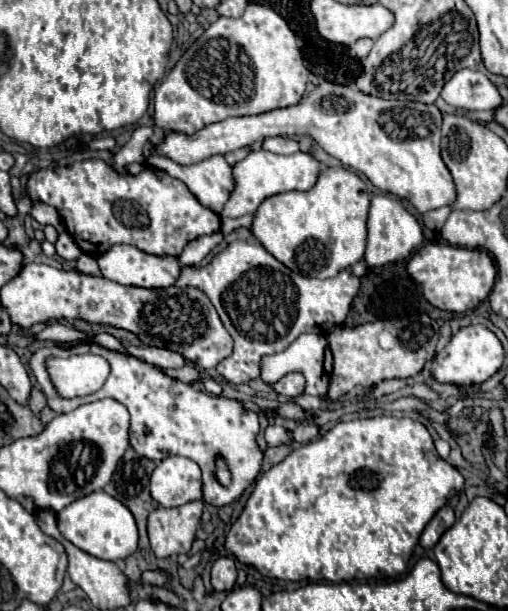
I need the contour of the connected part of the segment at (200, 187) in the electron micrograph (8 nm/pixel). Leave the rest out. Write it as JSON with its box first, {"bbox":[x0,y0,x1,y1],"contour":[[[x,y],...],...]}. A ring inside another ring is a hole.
{"bbox":[149,156,235,208],"contour":[[[149,156],[149,164],[185,182],[193,196],[207,208],[215,208],[215,202],[229,200],[229,194],[235,190],[233,168],[223,156],[211,156],[191,166],[181,166],[163,156]]]}

